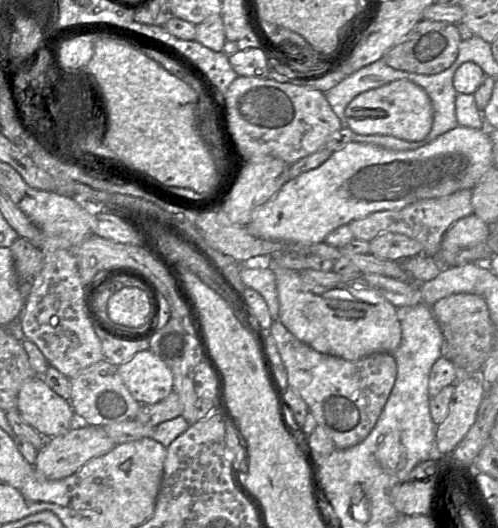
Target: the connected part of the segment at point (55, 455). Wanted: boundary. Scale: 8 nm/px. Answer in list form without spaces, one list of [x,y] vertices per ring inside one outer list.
[[[90,424],[79,426],[64,434],[47,438],[46,444],[38,450],[34,467],[46,479],[64,479],[76,473],[92,458],[106,454],[115,445],[102,426],[92,426]]]

